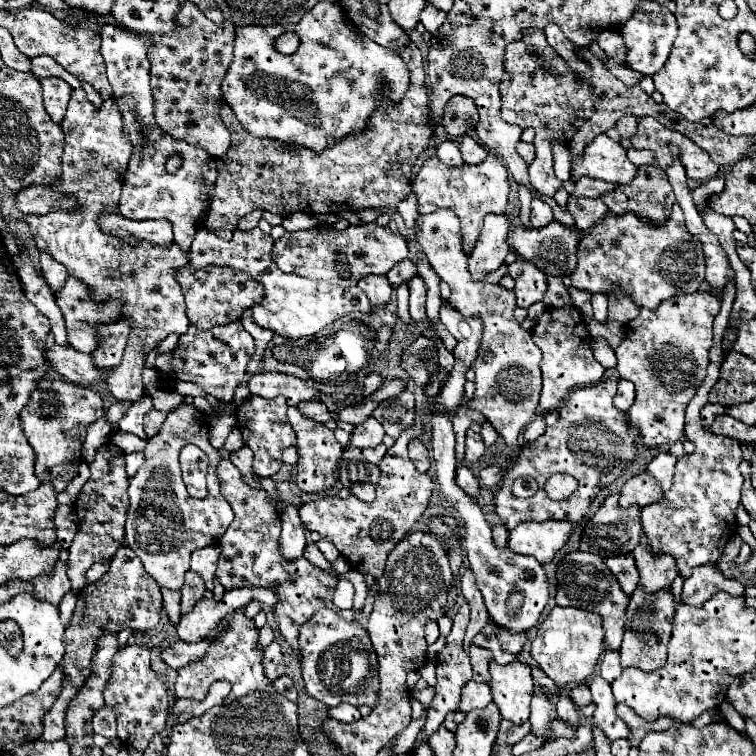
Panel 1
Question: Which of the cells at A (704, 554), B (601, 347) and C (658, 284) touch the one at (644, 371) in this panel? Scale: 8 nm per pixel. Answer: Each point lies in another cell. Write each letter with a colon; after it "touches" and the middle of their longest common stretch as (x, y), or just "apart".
A: touches (708, 364)
B: touches (616, 357)
C: touches (668, 298)

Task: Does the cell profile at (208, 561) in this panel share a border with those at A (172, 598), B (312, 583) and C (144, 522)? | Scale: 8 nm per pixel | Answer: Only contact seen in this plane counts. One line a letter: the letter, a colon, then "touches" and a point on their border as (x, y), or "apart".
A: apart
B: touches (217, 559)
C: touches (197, 549)

